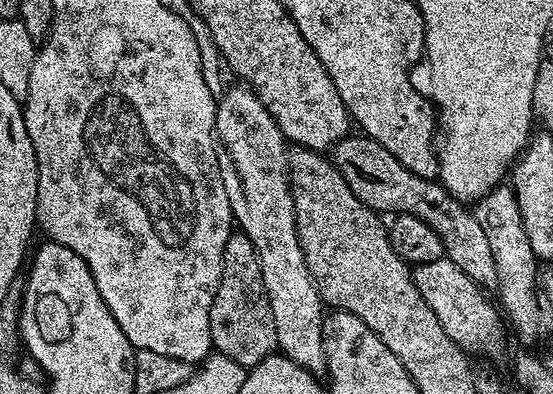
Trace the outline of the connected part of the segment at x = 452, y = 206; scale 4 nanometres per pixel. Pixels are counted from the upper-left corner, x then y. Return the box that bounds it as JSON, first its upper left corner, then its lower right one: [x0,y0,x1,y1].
[331,136,497,292]

